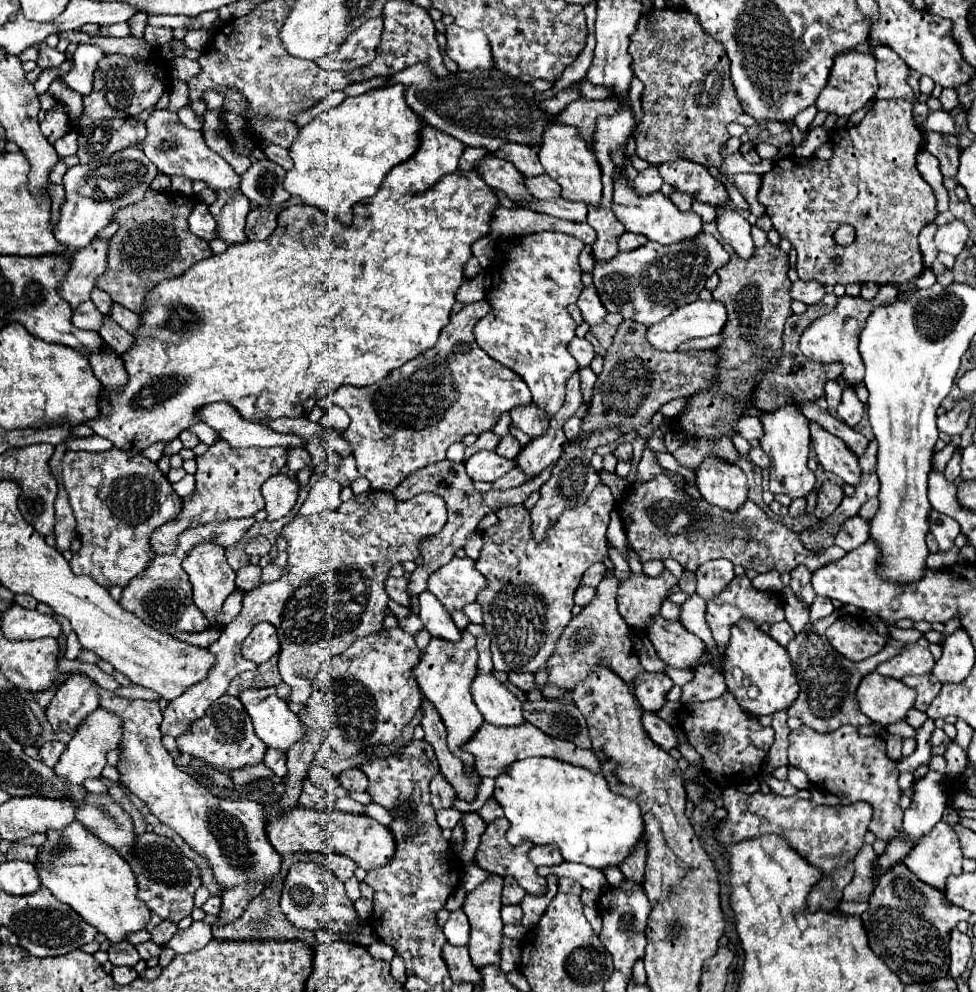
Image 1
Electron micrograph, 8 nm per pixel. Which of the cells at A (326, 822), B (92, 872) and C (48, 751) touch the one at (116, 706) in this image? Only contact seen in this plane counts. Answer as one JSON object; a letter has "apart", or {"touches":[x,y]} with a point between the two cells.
{"A":{"touches":[267,834]},"B":"apart","C":"apart"}

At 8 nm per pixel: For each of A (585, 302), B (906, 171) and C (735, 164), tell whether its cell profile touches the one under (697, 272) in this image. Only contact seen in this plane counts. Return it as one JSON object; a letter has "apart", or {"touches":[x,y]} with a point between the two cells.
{"A":{"touches":[600,299]},"B":"apart","C":"apart"}

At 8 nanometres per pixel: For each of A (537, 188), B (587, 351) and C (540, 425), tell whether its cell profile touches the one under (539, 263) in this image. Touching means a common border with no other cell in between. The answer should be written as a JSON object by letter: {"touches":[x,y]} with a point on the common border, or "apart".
{"A":"apart","B":{"touches":[571,353]},"C":{"touches":[540,410]}}

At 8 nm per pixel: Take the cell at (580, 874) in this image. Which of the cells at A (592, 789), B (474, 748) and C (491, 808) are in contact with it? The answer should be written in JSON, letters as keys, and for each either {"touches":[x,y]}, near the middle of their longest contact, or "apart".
{"A":{"touches":[584,864]},"B":"apart","C":"apart"}

